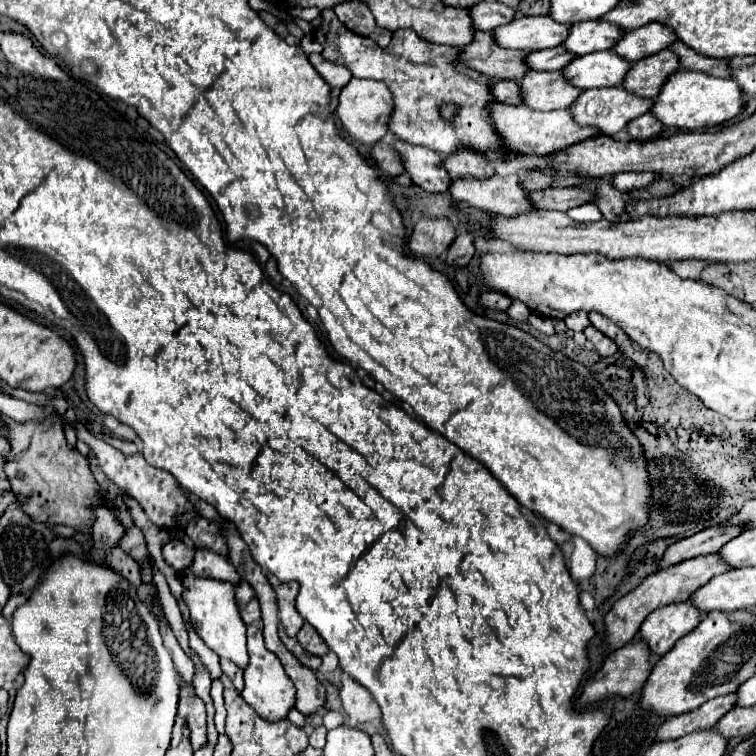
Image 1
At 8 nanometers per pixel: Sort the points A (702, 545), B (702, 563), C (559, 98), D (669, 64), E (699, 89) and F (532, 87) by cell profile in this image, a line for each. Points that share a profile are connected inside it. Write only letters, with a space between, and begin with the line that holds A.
A
B
C F
D
E

